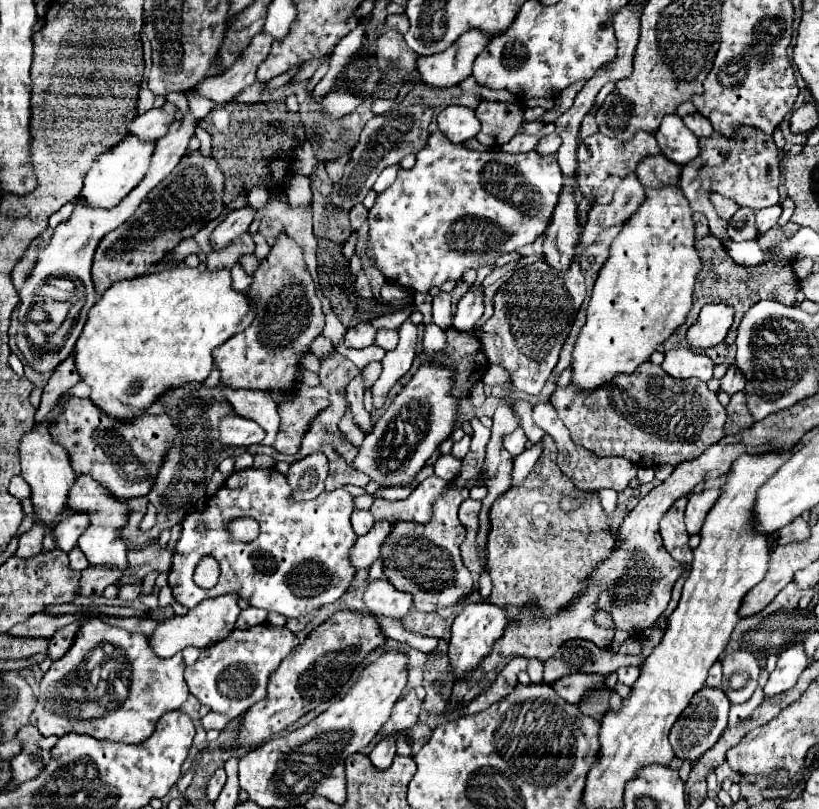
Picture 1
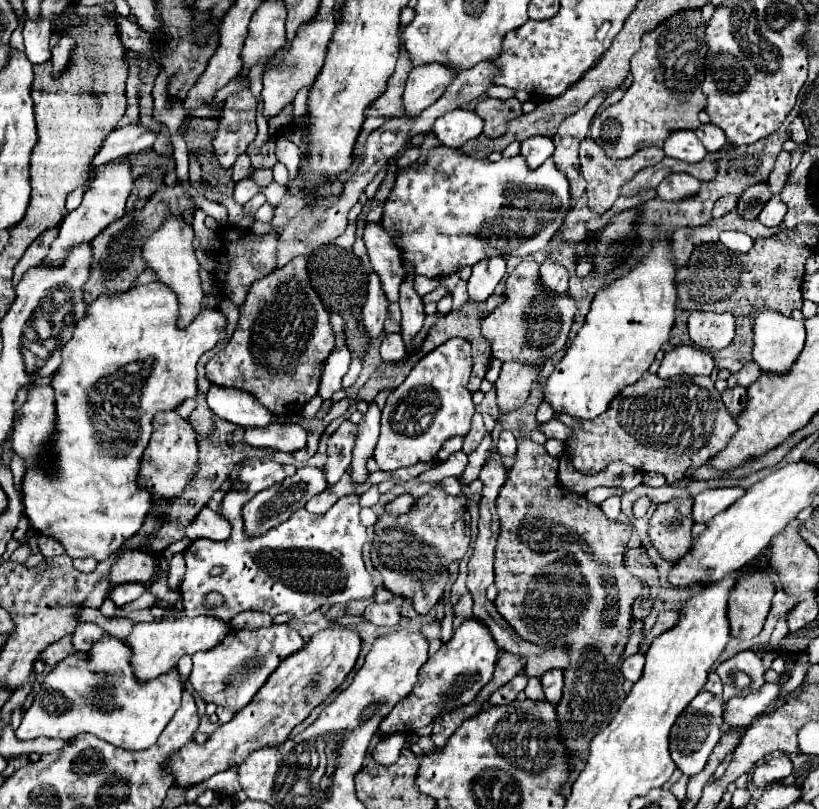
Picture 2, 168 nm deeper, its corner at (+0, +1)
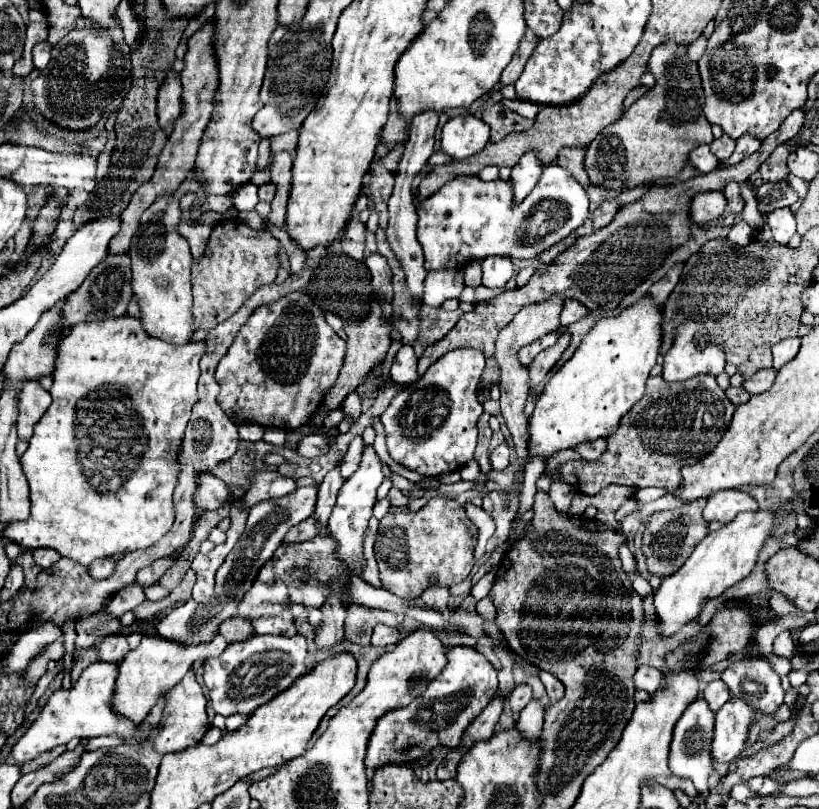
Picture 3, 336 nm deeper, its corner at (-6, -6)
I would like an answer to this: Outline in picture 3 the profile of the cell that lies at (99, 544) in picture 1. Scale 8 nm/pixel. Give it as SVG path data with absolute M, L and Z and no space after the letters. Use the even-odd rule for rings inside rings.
M120 317L120 319L106 319L106 321L96 321L96 323L78 323L74 325L68 335L64 335L58 343L58 353L56 353L56 367L52 371L54 383L50 387L52 395L52 405L46 411L46 415L40 419L40 423L34 427L34 435L30 439L30 445L26 453L20 457L24 475L30 485L30 517L26 521L16 521L8 523L4 529L4 537L24 549L54 549L62 557L74 559L82 565L90 565L94 559L122 559L124 555L146 549L160 541L174 523L174 503L172 503L172 493L176 487L176 479L180 473L178 465L178 451L184 439L184 429L190 419L190 411L198 399L196 393L196 383L198 383L198 361L204 355L204 343L186 343L186 345L172 345L162 339L148 337L142 329L140 319L132 317Z

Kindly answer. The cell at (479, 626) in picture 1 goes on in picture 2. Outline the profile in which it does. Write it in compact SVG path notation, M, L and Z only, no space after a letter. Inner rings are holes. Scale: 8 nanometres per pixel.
M476 618L464 620L450 638L448 644L444 644L428 662L422 666L422 672L418 676L418 684L414 686L412 694L404 700L400 700L392 712L382 720L380 732L382 734L394 734L394 732L410 732L416 728L422 728L430 724L442 710L452 710L462 704L468 704L476 698L482 686L486 686L492 678L494 664L498 660L498 644L494 644L494 638L490 636L490 630Z

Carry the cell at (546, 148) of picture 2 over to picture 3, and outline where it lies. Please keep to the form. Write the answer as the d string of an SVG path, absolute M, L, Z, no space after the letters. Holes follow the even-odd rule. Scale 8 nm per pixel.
M528 151L514 167L512 167L512 175L510 175L510 183L512 183L512 191L514 191L514 203L522 203L524 197L534 189L534 185L540 179L542 167L538 163L538 157L534 151Z

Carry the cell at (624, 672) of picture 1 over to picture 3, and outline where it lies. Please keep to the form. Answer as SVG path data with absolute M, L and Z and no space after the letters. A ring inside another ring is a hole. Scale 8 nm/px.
M644 665L644 667L636 669L634 685L636 685L636 689L644 689L648 693L660 691L660 687L664 687L664 675L658 669Z

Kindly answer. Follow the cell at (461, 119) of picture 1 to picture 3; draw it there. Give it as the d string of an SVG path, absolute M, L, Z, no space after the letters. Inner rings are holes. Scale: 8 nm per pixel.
M474 115L452 117L442 127L442 151L454 159L468 159L480 153L488 139L490 127Z

